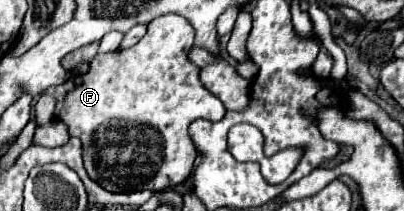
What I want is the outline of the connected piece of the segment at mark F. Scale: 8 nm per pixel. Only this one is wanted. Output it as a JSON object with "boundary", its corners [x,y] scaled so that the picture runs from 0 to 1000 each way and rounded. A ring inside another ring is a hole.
{"boundary":[[[394,76],[369,104],[364,161],[334,218],[240,256],[215,351],[181,351],[151,408],[101,436],[141,474],[136,550],[171,607],[171,645],[200,654],[205,768],[225,853],[260,882],[270,825],[300,815],[285,891],[448,882],[463,863],[488,739],[463,645],[468,588],[488,559],[532,578],[557,540],[557,502],[498,408],[493,322],[463,284],[478,171],[483,142],[453,76]],[[389,664],[399,664],[399,749],[349,768],[359,692],[384,692]]]}

